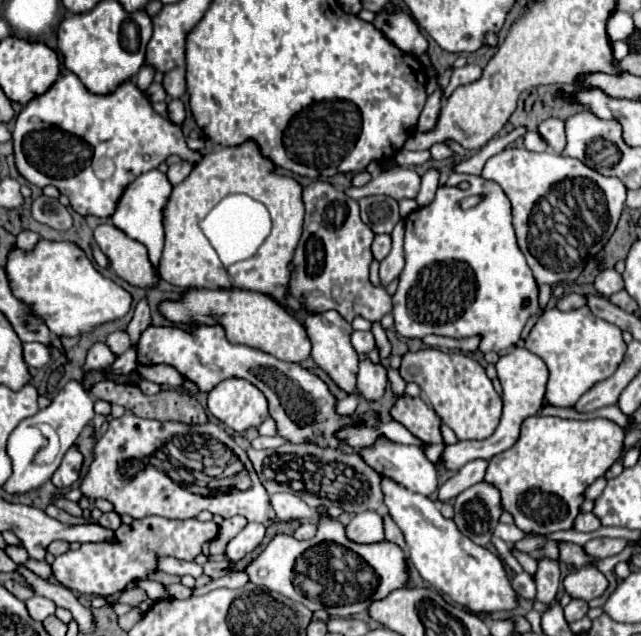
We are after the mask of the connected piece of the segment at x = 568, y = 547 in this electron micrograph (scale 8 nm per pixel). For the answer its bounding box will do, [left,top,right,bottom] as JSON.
[558,542,596,568]

